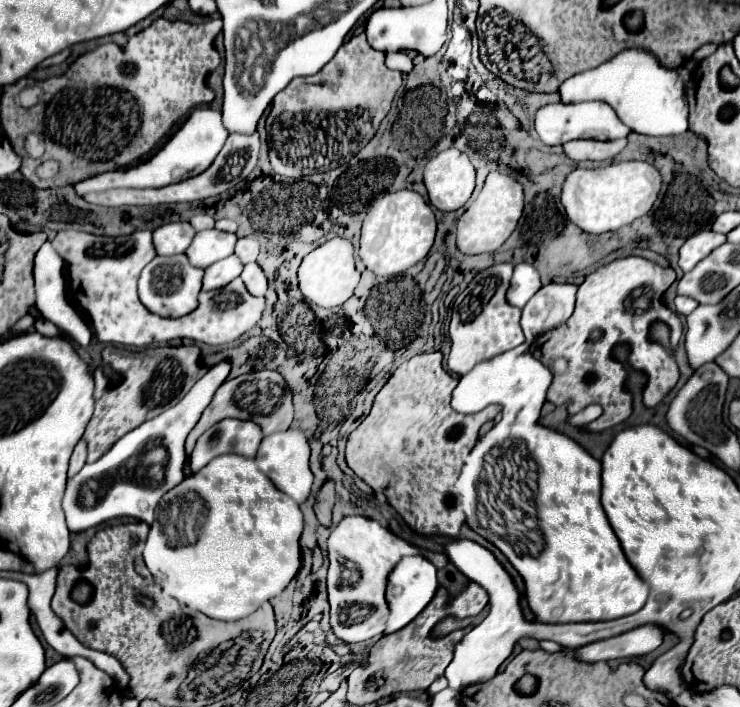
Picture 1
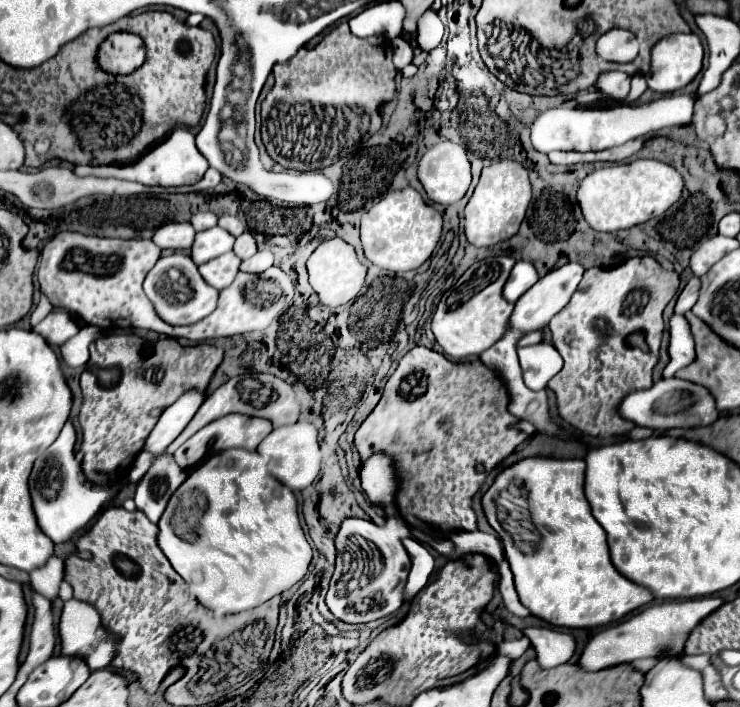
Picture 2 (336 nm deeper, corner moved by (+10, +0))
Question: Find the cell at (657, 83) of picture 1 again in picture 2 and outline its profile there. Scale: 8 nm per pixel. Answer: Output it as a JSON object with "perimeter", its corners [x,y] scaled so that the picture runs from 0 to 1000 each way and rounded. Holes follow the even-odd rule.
{"perimeter":[[[838,100],[811,103],[811,109],[805,112],[805,126],[835,146],[843,146],[851,132],[851,109]]]}

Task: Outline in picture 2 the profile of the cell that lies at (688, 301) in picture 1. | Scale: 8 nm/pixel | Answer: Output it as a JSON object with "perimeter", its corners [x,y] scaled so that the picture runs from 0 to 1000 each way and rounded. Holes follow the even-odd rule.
{"perimeter":[[[935,392],[935,395],[927,400],[927,406],[922,409],[922,414],[916,417],[911,443],[924,446],[927,440],[932,440],[932,437],[938,434],[938,429],[943,426],[943,412],[946,412],[946,395],[943,395],[943,392]]]}

